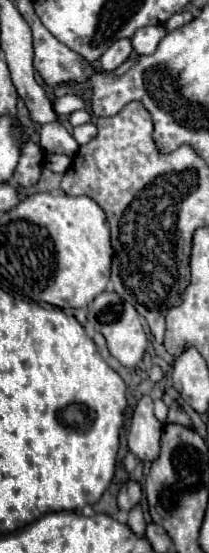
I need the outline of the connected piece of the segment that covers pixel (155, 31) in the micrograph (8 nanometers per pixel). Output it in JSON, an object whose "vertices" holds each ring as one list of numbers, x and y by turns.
{"vertices":[[159,25,159,27,141,27,135,35,133,35,133,39,131,39,131,43,133,43,133,49,139,53,139,55,149,55,151,51,155,51,155,47,159,45,159,41,163,39,163,35,165,35,167,31]]}

